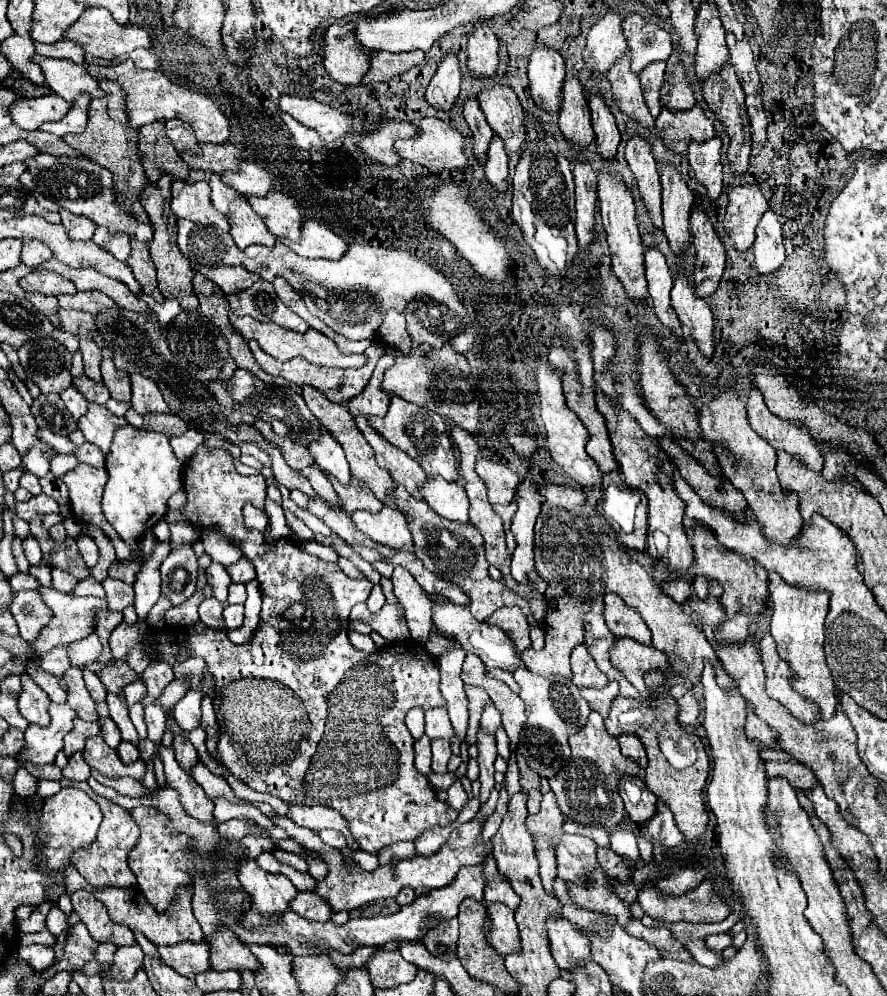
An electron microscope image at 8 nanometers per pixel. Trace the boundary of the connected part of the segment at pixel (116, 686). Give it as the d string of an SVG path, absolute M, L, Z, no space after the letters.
M127 657L123 659L115 659L107 669L101 669L97 671L97 677L101 679L103 687L107 689L107 693L117 693L117 695L123 695L123 689L137 681L139 679L139 673L135 673L129 663L127 663Z

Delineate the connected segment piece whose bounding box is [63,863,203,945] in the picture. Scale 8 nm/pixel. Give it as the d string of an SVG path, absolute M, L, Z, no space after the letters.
M73 863L65 865L65 889L67 893L75 893L77 889L85 889L89 893L93 893L99 901L103 901L103 905L107 907L109 911L109 917L119 923L119 925L125 925L129 929L139 929L149 941L153 941L155 945L175 945L175 943L181 943L181 941L193 941L193 939L199 939L203 935L201 931L201 925L197 923L197 919L193 917L193 911L191 911L191 891L187 887L179 887L177 889L177 895L173 899L173 903L169 905L167 911L159 913L143 895L139 889L135 887L129 887L129 889L115 889L115 887L107 887L107 889L95 889L93 885L89 885L81 873L75 869Z

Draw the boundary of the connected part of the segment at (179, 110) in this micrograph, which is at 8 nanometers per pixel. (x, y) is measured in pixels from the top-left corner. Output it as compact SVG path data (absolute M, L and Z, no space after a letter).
M127 59L119 65L113 67L101 67L101 65L85 65L89 69L89 73L95 79L109 79L121 85L121 89L125 91L125 111L127 111L127 121L129 125L133 125L133 129L139 129L147 123L153 123L157 119L181 119L183 123L189 123L195 129L195 135L199 137L199 143L225 143L229 137L229 123L225 119L225 115L217 109L217 105L197 93L191 91L183 85L175 85L171 83L163 73L159 71L141 71L135 69L133 61Z

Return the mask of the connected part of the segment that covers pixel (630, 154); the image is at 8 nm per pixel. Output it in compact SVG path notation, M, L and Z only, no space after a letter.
M641 137L629 139L625 147L625 159L629 163L629 169L633 171L639 187L641 201L647 207L647 213L657 229L663 229L661 219L661 181L657 173L657 165L651 153L651 145L643 141Z

